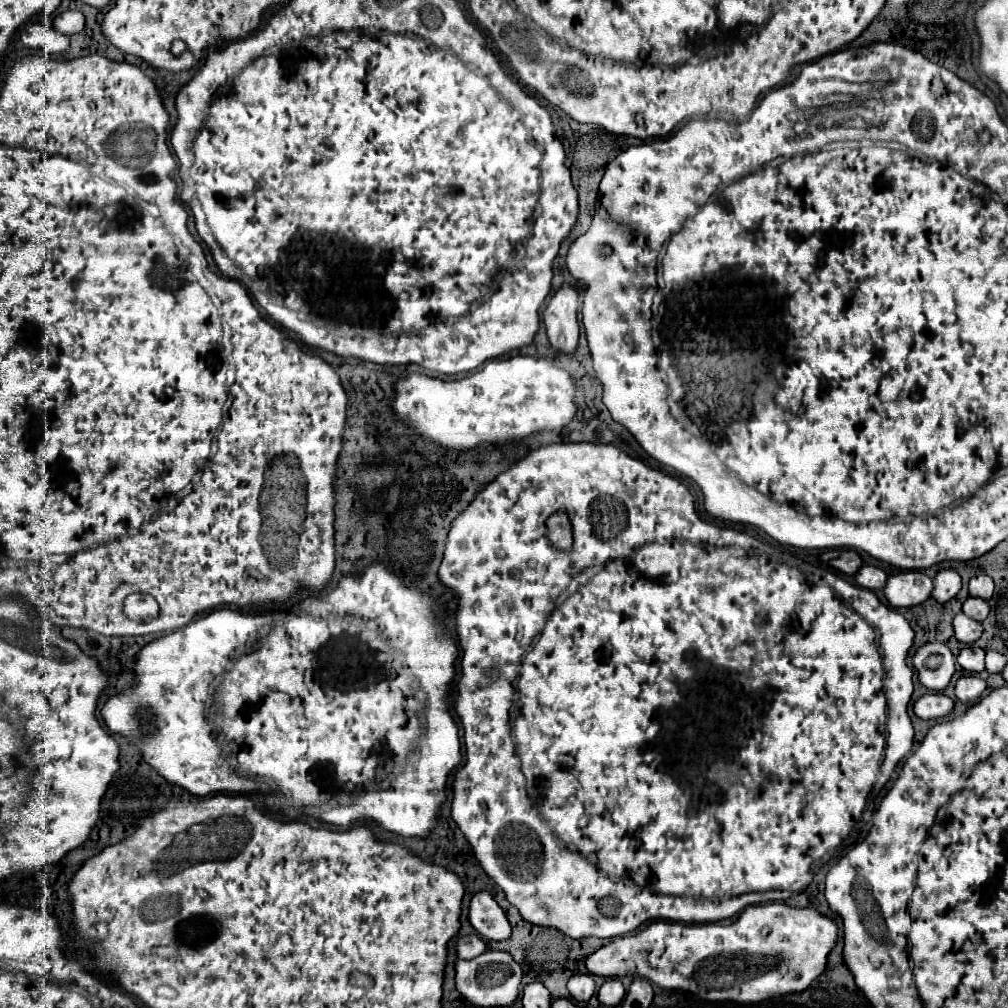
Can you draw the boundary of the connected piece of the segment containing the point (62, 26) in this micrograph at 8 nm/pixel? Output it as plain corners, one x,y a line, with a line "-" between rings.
65,10
65,12
61,12
61,14
53,20
53,26
55,26
55,30
59,30
61,34
71,36
71,34
77,34
77,32
83,30
85,18
83,18
83,14
77,12
77,10

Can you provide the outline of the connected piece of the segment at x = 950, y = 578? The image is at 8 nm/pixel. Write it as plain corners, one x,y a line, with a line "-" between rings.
941,570
935,580
933,580
935,588
933,588
933,598
939,604
949,602
951,598
957,596
957,592
961,590
961,576
955,570

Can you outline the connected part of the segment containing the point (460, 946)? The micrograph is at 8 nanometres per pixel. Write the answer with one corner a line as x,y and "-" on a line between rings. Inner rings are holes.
461,936
457,940
457,954
459,958
475,958
479,954
487,952
487,944
479,936

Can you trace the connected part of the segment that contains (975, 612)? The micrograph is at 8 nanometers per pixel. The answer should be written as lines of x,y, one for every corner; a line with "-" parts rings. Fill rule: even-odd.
967,598
963,604
963,614
973,618
975,622
983,622
989,614
989,604
981,598

